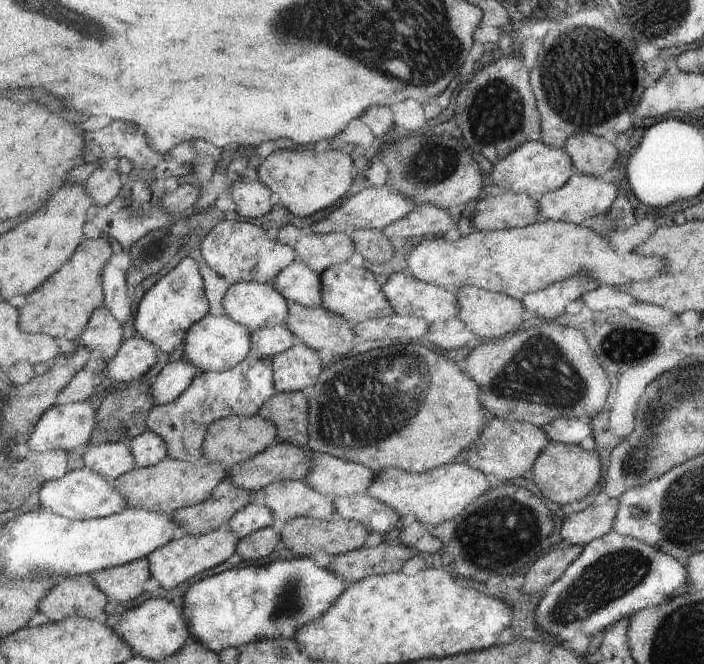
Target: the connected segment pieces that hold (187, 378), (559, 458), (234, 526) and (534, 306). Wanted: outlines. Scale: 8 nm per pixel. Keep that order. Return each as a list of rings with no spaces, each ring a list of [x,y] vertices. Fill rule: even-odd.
[[[183,360],[166,363],[150,384],[150,396],[155,408],[175,402],[191,386],[199,374],[196,366]]]
[[[549,439],[534,462],[530,476],[539,487],[543,499],[565,505],[577,502],[589,494],[597,482],[601,482],[603,469],[599,465],[599,457],[594,450],[586,451],[577,445],[566,445]]]
[[[255,502],[238,510],[228,525],[239,540],[267,527],[279,526],[269,507],[257,505]]]
[[[573,277],[567,281],[556,282],[547,289],[525,295],[521,302],[525,308],[533,310],[543,320],[551,322],[560,317],[566,304],[581,298],[585,293],[597,288],[598,284],[585,277]]]

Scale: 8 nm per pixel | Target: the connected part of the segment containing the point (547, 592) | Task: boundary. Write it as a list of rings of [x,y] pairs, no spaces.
[[[609,531],[590,540],[563,574],[538,594],[536,626],[559,642],[567,642],[576,634],[592,638],[620,618],[627,619],[641,609],[670,599],[683,591],[685,584],[684,562],[634,538]]]

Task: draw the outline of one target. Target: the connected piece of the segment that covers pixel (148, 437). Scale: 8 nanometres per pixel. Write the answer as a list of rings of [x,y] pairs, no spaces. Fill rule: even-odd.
[[[149,430],[127,442],[136,460],[137,467],[150,467],[159,464],[168,456],[168,446],[164,438]]]

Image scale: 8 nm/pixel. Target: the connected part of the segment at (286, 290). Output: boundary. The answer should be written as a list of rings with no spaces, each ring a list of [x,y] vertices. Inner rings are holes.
[[[295,260],[269,284],[289,302],[317,308],[323,306],[321,275],[322,273],[311,270],[304,262]]]

